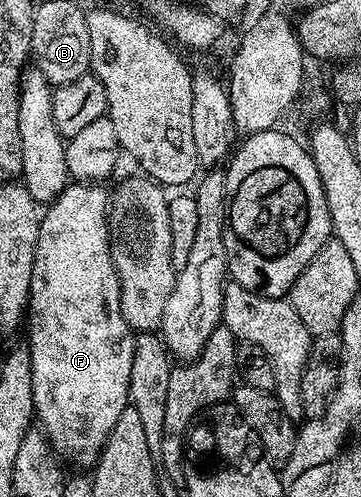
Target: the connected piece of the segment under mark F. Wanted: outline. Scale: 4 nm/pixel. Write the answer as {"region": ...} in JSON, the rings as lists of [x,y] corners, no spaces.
{"region":[[[71,182],[66,189],[49,205],[50,208],[41,213],[42,225],[40,238],[36,242],[36,258],[32,266],[32,282],[30,283],[30,302],[28,305],[28,324],[30,320],[30,341],[28,347],[32,358],[32,394],[34,395],[34,415],[55,453],[63,461],[71,460],[74,464],[97,464],[106,444],[108,434],[112,434],[112,426],[116,426],[116,418],[128,406],[130,398],[130,375],[132,374],[132,354],[134,353],[135,333],[124,322],[124,314],[120,310],[120,282],[112,262],[110,253],[110,201],[111,197],[98,182]]]}

